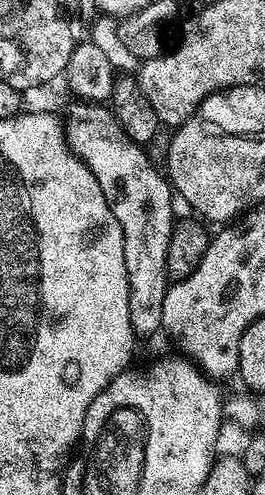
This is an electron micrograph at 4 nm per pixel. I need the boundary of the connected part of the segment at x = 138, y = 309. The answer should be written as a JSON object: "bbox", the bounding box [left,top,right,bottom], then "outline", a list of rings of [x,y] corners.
{"bbox":[65,104,173,336],"outline":[[[75,104],[70,107],[71,119],[66,119],[65,133],[67,135],[67,143],[71,147],[83,163],[85,163],[93,172],[93,176],[97,180],[97,184],[101,184],[101,192],[105,196],[105,200],[109,204],[110,213],[113,216],[117,216],[117,224],[121,224],[123,229],[123,273],[129,284],[129,324],[135,330],[136,335],[143,336],[143,334],[155,334],[160,333],[163,330],[163,305],[165,304],[165,292],[169,285],[169,279],[167,276],[167,253],[169,252],[169,236],[171,235],[171,228],[173,225],[173,217],[171,218],[171,198],[173,199],[173,187],[157,167],[151,163],[151,158],[146,154],[144,147],[140,143],[134,142],[131,137],[125,133],[121,128],[121,124],[117,124],[114,114],[110,109],[103,104]]]}

